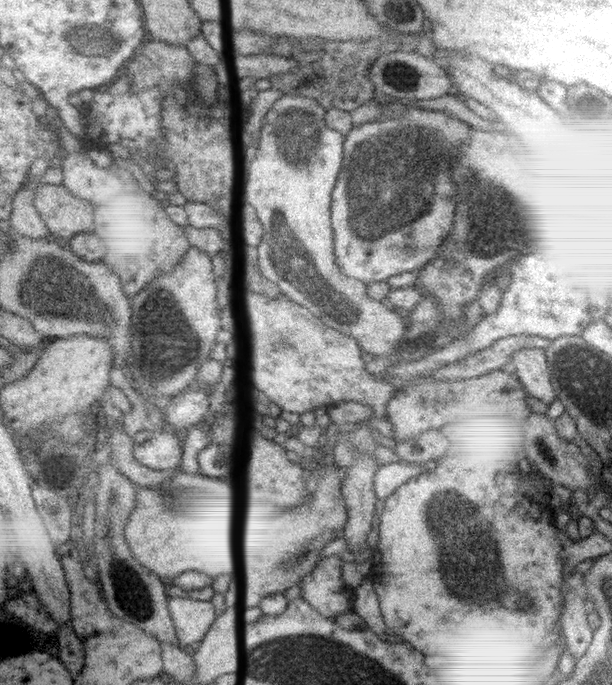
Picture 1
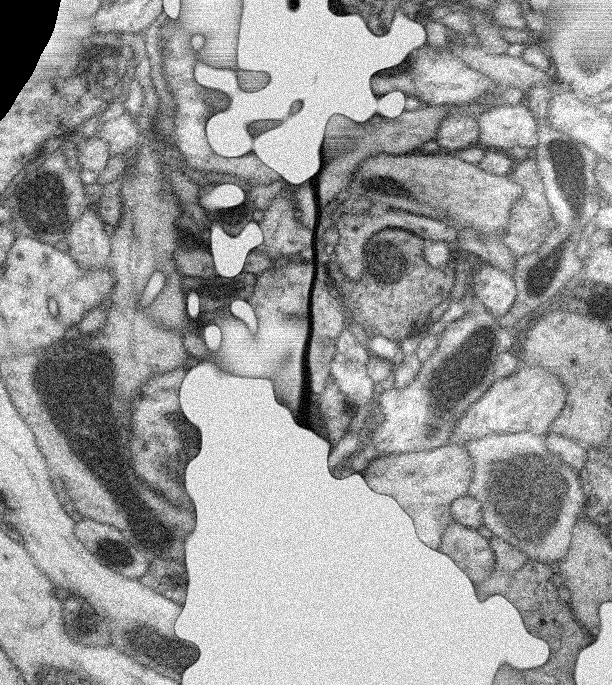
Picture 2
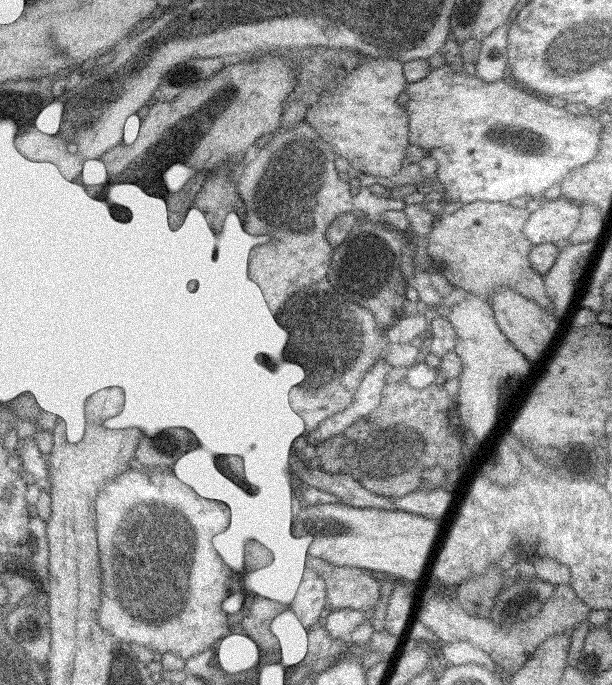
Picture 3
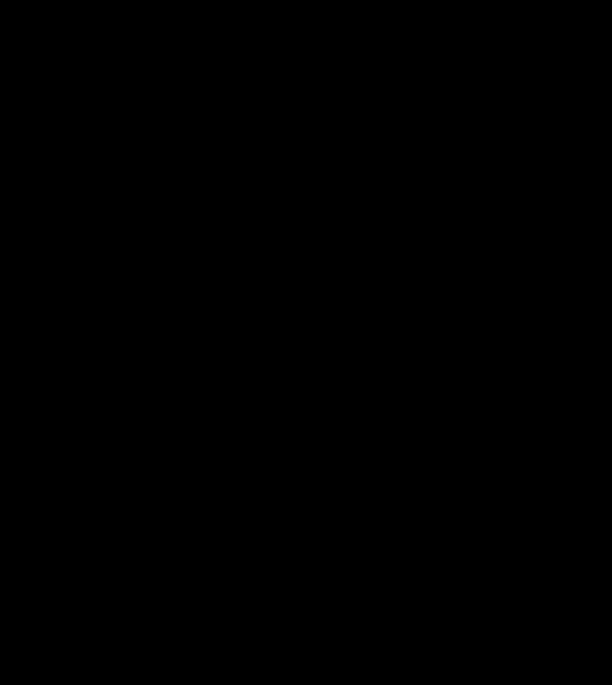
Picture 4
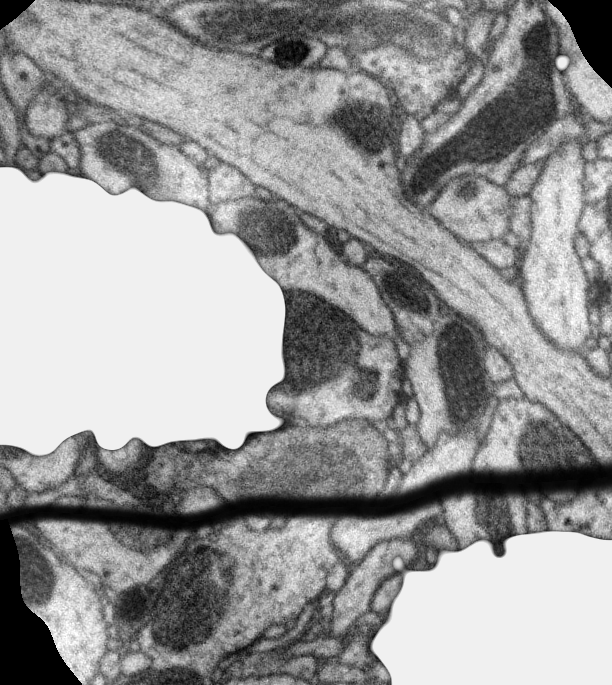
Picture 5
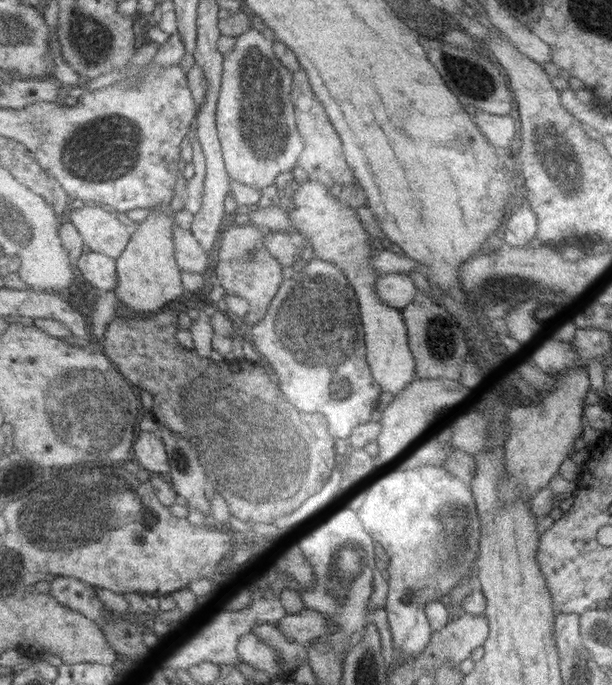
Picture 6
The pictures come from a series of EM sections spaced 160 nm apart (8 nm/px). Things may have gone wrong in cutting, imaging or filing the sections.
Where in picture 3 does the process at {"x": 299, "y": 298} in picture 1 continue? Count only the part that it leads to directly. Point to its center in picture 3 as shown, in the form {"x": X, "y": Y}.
{"x": 290, "y": 195}

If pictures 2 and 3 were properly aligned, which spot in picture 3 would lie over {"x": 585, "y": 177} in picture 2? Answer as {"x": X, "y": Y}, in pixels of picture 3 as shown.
{"x": 506, "y": 588}

